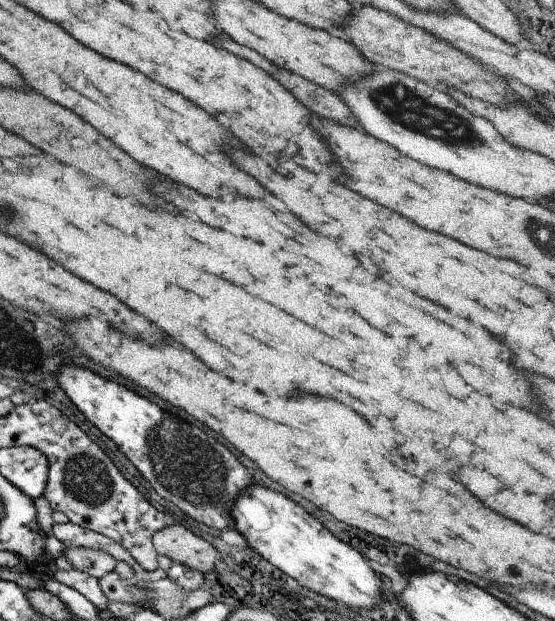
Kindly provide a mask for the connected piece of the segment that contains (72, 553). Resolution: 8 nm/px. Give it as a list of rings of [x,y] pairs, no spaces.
[[[65,547],[62,555],[71,564],[73,570],[85,572],[96,579],[111,572],[116,563],[116,560],[107,552],[97,548]]]

